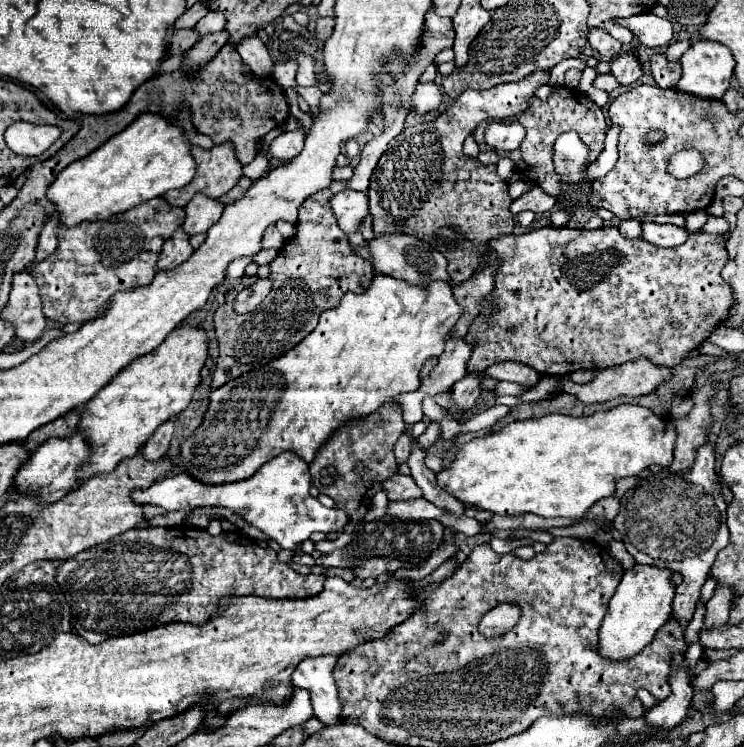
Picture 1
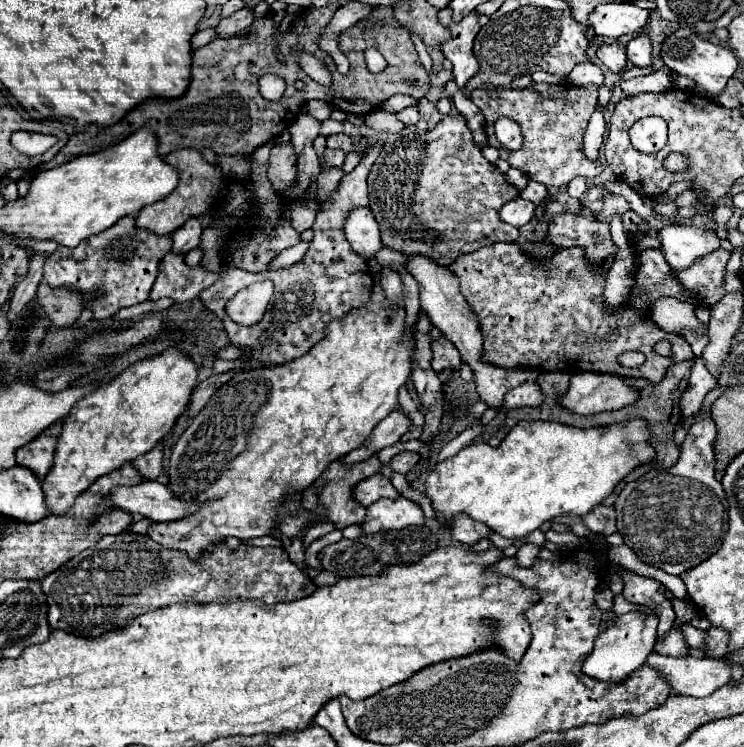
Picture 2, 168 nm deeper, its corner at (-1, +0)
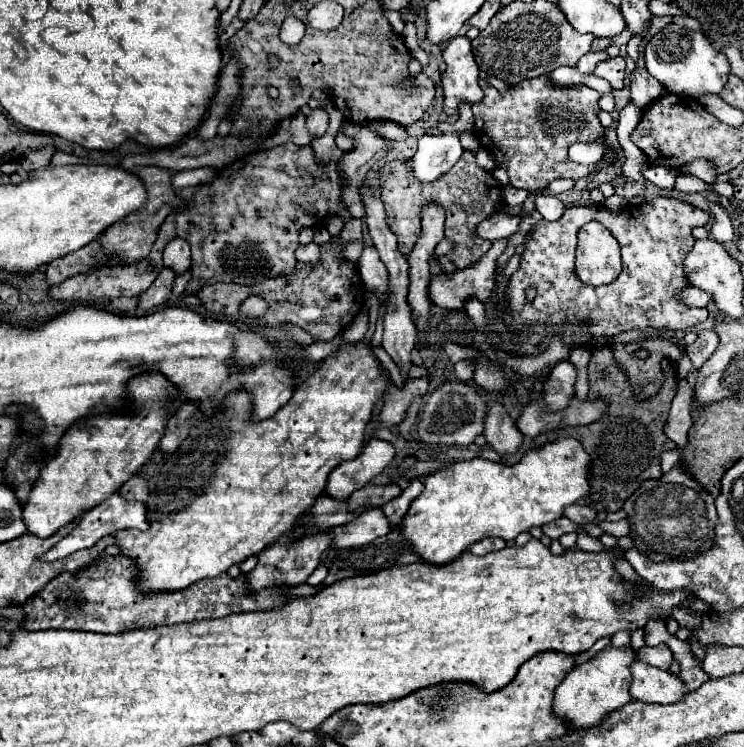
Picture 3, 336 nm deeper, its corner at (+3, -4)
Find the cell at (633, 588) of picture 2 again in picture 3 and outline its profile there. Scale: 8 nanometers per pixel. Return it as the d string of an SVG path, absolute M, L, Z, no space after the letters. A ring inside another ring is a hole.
M665 644L656 647L644 646L638 651L638 659L654 667L668 669L672 663L672 651Z

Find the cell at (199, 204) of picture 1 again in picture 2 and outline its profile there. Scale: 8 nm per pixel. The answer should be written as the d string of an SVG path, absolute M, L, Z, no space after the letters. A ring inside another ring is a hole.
M190 217L176 233L172 233L172 253L186 255L188 251L196 249L200 245L200 235L202 235L202 225L196 217Z

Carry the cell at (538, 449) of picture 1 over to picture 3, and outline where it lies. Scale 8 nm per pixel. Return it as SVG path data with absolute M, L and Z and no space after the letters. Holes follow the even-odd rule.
M556 439L542 447L530 449L518 463L506 467L504 463L494 463L482 457L474 457L470 461L456 461L440 471L428 475L424 479L424 491L416 497L402 521L402 533L412 541L416 553L422 561L428 563L448 563L456 559L462 551L468 549L470 543L484 539L484 537L500 537L504 541L514 541L518 533L530 531L532 527L542 527L550 521L562 517L568 505L574 505L580 497L590 493L590 463L592 457L584 451L580 441Z

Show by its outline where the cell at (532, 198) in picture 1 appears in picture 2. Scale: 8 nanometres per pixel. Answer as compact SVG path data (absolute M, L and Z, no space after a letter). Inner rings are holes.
M516 197L514 201L508 201L502 209L500 209L500 219L508 225L516 225L522 227L526 225L536 213L536 205L532 201L526 201L522 197Z

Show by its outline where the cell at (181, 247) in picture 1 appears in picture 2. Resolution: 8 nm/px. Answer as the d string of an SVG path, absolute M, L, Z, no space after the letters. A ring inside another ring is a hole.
M168 253L160 263L158 279L150 291L150 299L156 301L160 297L172 297L176 301L196 299L202 289L210 287L222 275L214 275L202 269L190 269L184 263L182 255Z

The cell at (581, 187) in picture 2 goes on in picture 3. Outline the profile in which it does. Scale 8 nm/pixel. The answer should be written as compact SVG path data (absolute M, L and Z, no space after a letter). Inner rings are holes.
M530 193L530 197L534 199L534 205L536 205L536 211L540 211L540 215L548 221L554 221L558 219L566 205L558 199L558 197L552 197L552 195L540 195L540 193Z

